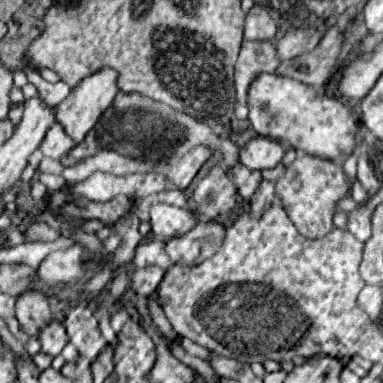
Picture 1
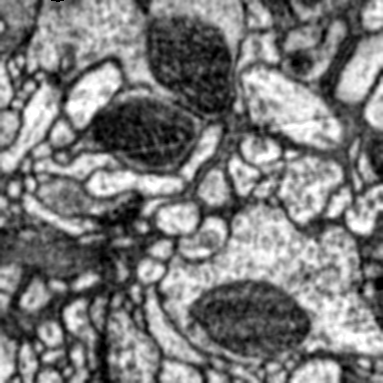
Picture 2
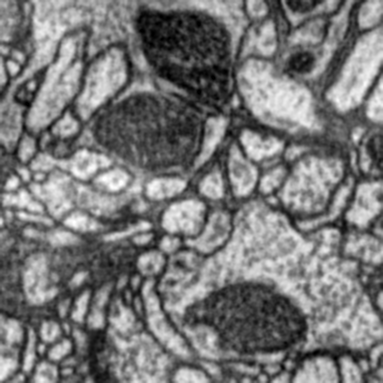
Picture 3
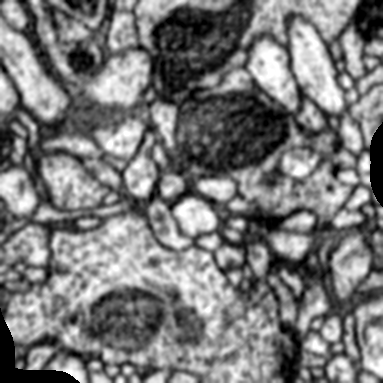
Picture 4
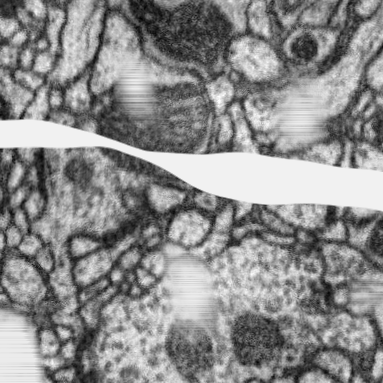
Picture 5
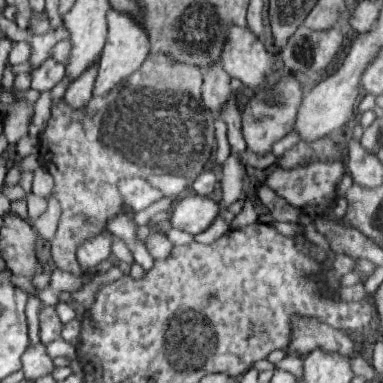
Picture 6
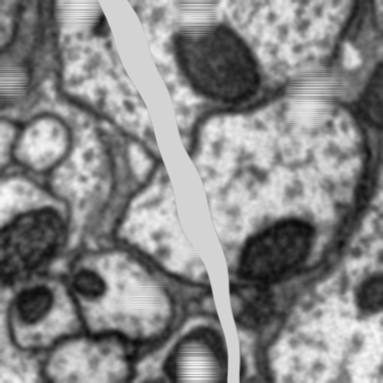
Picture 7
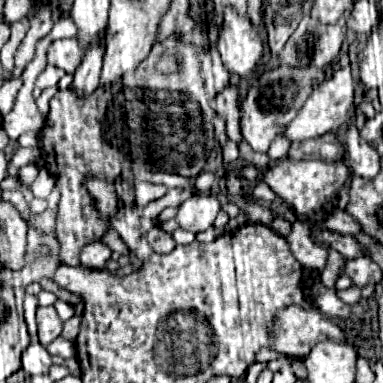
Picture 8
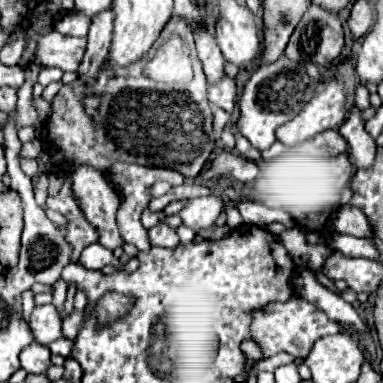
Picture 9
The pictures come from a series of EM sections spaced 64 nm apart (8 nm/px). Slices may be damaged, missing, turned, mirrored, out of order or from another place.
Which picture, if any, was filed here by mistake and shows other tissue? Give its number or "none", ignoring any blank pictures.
7

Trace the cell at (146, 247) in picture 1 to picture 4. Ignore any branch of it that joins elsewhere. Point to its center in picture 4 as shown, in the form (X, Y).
(211, 242)

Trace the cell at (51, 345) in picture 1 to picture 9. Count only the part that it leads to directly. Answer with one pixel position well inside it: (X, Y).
(47, 326)

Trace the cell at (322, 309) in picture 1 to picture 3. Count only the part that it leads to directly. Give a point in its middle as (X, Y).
(271, 290)

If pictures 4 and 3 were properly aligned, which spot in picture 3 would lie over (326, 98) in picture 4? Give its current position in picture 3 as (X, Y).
(56, 98)

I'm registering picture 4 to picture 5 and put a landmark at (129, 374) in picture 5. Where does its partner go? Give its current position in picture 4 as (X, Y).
(252, 365)

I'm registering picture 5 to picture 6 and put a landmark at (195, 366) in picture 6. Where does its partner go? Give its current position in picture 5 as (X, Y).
(193, 378)

